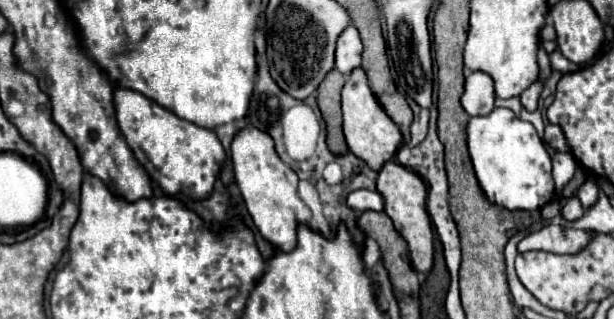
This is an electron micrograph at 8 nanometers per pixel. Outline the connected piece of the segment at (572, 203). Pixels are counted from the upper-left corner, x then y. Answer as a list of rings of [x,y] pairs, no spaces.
[[[575,196],[567,198],[565,208],[563,208],[563,218],[567,218],[567,220],[579,220],[581,216],[583,216],[583,206],[581,206],[579,198],[575,198]]]

